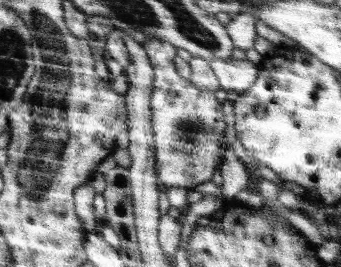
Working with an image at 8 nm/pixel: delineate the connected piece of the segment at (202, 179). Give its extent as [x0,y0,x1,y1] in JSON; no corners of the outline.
[143,38,228,189]

